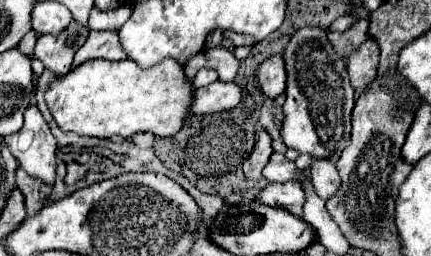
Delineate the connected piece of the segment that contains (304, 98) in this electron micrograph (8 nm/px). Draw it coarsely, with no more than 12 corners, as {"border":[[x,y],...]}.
{"border":[[321,28],[285,54],[281,138],[337,160],[355,90]]}

